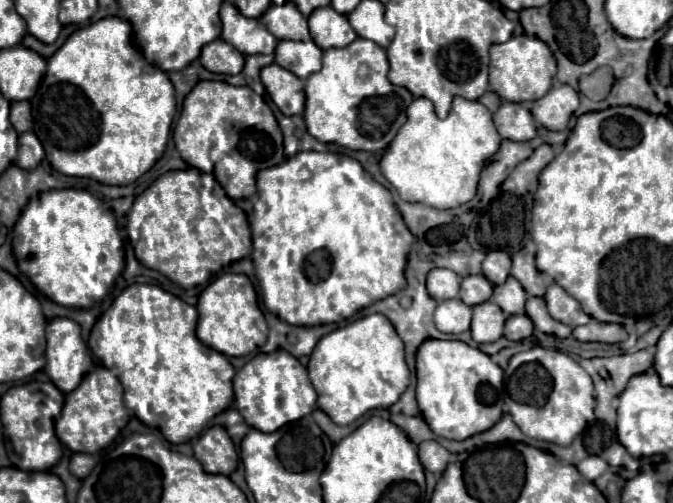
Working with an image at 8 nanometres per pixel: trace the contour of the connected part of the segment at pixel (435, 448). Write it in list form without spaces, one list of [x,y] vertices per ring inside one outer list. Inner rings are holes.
[[[429,440],[429,442],[419,444],[419,458],[421,458],[421,464],[425,466],[425,470],[439,476],[445,470],[445,466],[449,464],[451,454],[441,444]]]

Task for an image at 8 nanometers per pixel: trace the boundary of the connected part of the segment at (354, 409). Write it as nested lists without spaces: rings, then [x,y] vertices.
[[[371,314],[365,318],[359,318],[343,328],[337,328],[323,336],[307,364],[309,378],[313,382],[313,388],[317,390],[317,404],[319,408],[339,426],[347,426],[361,418],[365,412],[375,410],[375,408],[389,408],[393,406],[399,396],[405,392],[409,386],[409,368],[405,364],[405,352],[403,352],[403,342],[397,336],[395,328],[383,314]]]

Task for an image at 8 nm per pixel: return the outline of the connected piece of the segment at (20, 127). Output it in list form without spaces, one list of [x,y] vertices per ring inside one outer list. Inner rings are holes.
[[[11,102],[11,122],[19,134],[31,130],[31,106],[29,102]]]

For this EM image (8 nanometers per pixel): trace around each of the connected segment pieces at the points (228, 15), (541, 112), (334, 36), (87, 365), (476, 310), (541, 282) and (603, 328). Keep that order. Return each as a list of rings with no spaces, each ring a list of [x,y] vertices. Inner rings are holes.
[[[223,2],[221,6],[223,32],[221,38],[231,46],[237,46],[241,54],[273,54],[277,38],[265,30],[265,26],[255,18],[245,18],[233,4]]]
[[[557,84],[541,100],[529,104],[535,120],[547,130],[565,130],[571,114],[579,108],[577,92],[567,84]]]
[[[331,6],[313,10],[309,16],[309,32],[321,50],[343,48],[357,38],[355,30],[349,26],[349,20],[343,14],[337,14]]]
[[[55,318],[47,322],[47,374],[51,382],[63,392],[73,392],[83,376],[93,368],[87,344],[81,338],[81,328],[69,318]]]
[[[491,300],[473,306],[473,320],[471,320],[471,334],[475,342],[495,342],[503,336],[503,324],[507,316],[503,310],[493,304]]]
[[[519,250],[513,256],[511,276],[517,278],[521,282],[521,286],[525,286],[525,292],[529,296],[543,296],[547,290],[547,284],[549,284],[547,276],[535,268],[535,256],[527,250]]]
[[[591,320],[585,326],[573,328],[573,338],[577,338],[579,342],[607,342],[607,344],[615,344],[615,342],[627,340],[627,332],[625,332],[623,326],[613,326],[613,324],[603,324],[603,322]]]

